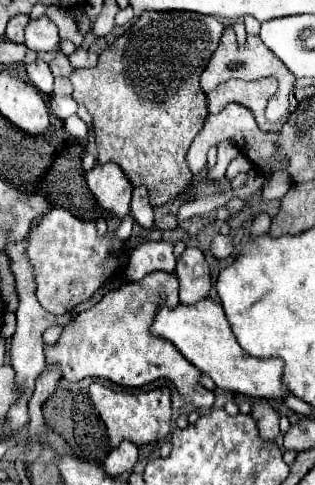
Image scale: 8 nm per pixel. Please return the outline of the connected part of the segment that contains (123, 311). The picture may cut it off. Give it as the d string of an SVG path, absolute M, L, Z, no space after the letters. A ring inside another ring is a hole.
M156 271L140 283L132 281L120 289L108 291L100 303L82 311L64 327L56 345L44 349L46 363L58 363L64 379L72 383L86 377L98 377L124 389L138 389L156 379L168 379L192 407L210 409L214 405L214 395L200 385L202 373L196 371L168 339L150 333L150 325L160 305L168 305L172 309L178 305L178 277L174 273L168 275L164 271Z

